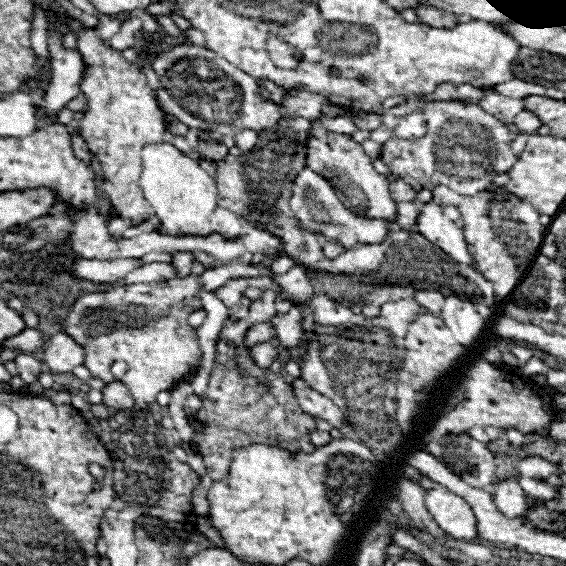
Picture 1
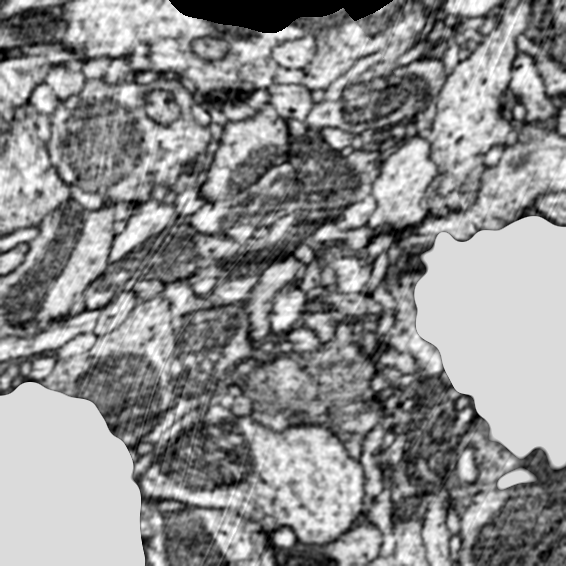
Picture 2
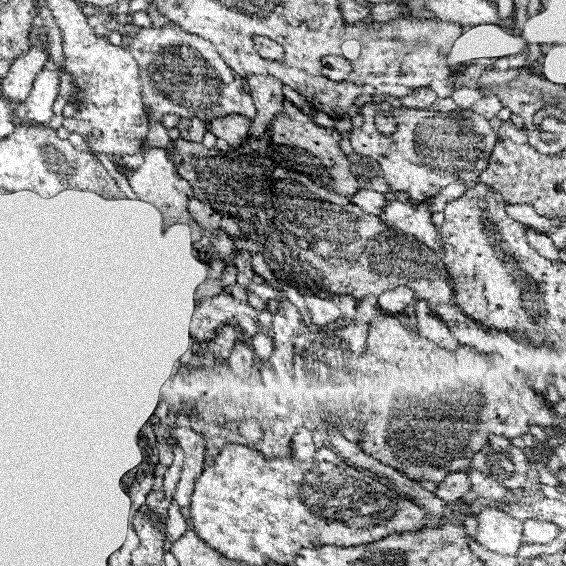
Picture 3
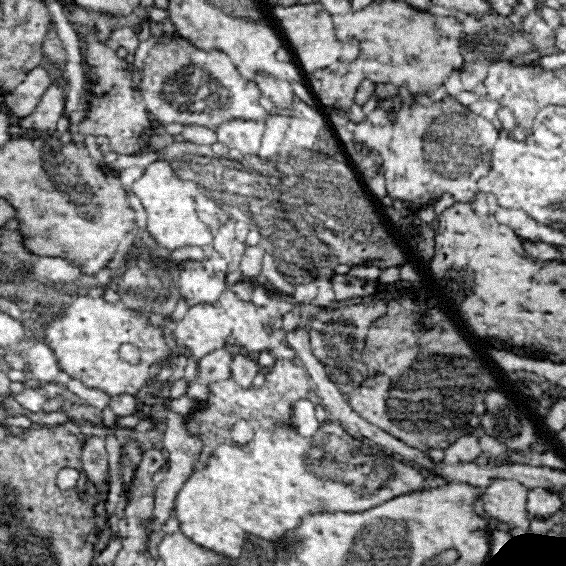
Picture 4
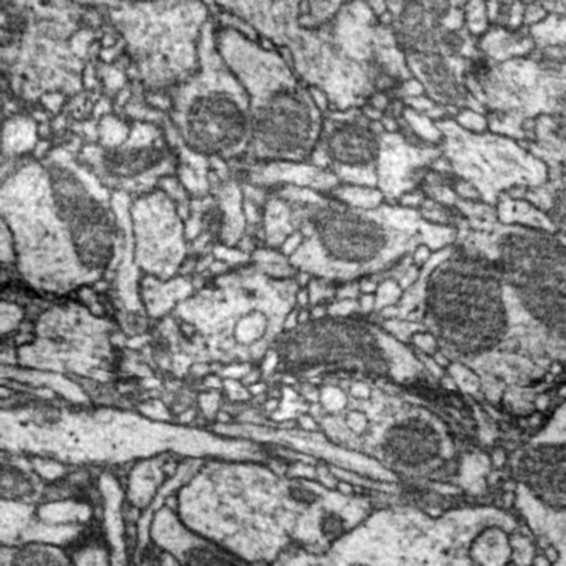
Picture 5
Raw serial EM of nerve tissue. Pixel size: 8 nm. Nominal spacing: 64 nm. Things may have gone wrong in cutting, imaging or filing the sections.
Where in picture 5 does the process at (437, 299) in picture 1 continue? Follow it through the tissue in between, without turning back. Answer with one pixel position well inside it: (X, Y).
(388, 294)

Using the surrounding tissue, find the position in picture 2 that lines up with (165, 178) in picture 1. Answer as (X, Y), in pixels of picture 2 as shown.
(413, 168)

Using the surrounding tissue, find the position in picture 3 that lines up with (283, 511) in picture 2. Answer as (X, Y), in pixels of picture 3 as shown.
(274, 538)

